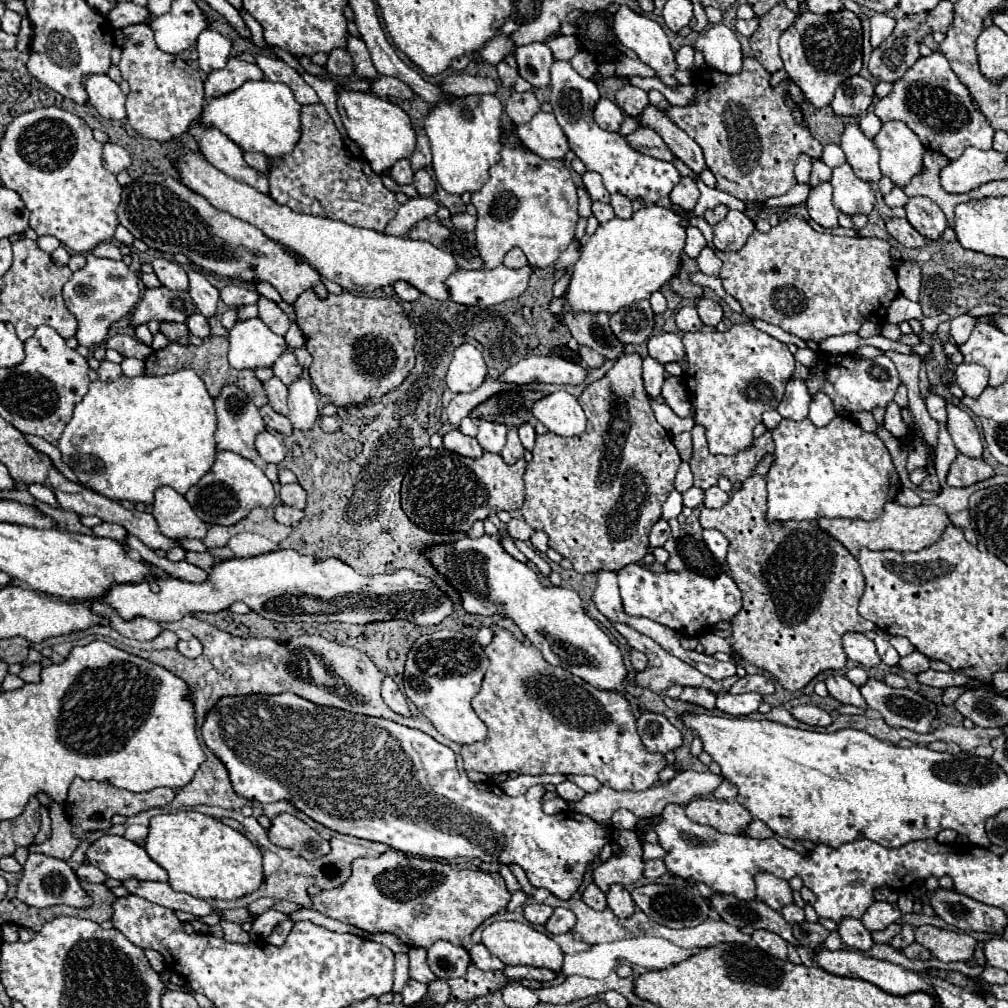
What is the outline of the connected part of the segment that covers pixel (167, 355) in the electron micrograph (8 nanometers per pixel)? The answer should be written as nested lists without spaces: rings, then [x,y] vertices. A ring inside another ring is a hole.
[[[208,337],[200,347],[170,343],[168,347],[154,351],[146,359],[146,375],[166,375],[166,373],[176,373],[178,369],[194,369],[198,373],[198,377],[204,381],[204,385],[206,385],[206,389],[208,389],[208,393],[210,393],[212,399],[216,399],[220,395],[220,389],[224,385],[236,385],[236,387],[240,387],[254,401],[256,407],[262,407],[266,403],[262,383],[256,379],[254,371],[232,369],[228,365],[226,353],[228,353],[228,339],[226,337]]]

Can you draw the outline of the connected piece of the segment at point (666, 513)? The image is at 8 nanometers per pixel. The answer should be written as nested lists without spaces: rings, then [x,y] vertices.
[[[676,490],[672,491],[662,506],[662,518],[667,521],[677,518],[681,514],[682,507],[682,494]]]

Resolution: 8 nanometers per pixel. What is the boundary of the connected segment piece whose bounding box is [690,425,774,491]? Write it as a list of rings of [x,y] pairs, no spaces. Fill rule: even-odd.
[[[694,425],[694,429],[691,430],[692,442],[693,442],[693,455],[692,461],[690,461],[690,468],[692,473],[694,473],[694,485],[700,487],[700,489],[708,489],[712,485],[718,483],[720,477],[726,477],[730,479],[734,485],[740,485],[744,479],[748,479],[756,465],[768,455],[774,451],[774,441],[772,441],[772,435],[770,431],[766,431],[762,437],[758,437],[744,453],[736,453],[732,457],[720,457],[720,455],[712,455],[708,451],[708,441],[706,441],[706,433],[704,433],[704,427],[702,425]]]

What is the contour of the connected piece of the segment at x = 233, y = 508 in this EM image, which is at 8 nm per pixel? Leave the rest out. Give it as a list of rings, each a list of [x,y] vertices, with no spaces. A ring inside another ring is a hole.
[[[218,451],[212,469],[184,495],[196,515],[210,523],[210,525],[234,525],[244,519],[254,507],[270,507],[274,503],[274,487],[252,461],[232,453],[232,451]]]

